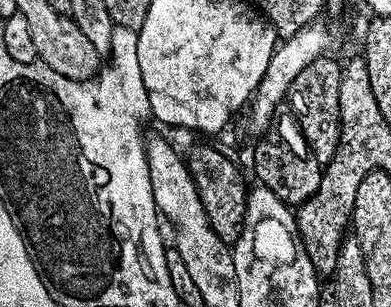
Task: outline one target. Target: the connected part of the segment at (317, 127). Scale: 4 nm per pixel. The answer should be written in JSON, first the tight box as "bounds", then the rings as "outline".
{"bounds":[287,56,342,164],"outline":[[[330,56],[311,60],[291,84],[287,95],[287,110],[299,124],[307,140],[309,150],[322,164],[338,157],[340,146],[341,105],[339,104],[339,84],[341,83],[342,63]]]}

